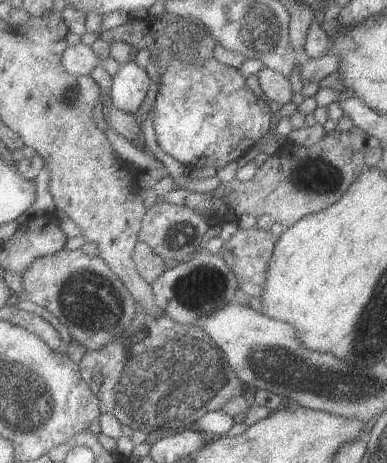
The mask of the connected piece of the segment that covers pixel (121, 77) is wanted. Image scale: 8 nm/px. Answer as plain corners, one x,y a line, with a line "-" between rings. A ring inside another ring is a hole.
130,61
120,65
119,72
114,76
113,99
118,109
136,115
144,105
154,80
145,67

